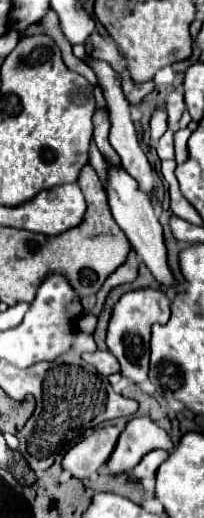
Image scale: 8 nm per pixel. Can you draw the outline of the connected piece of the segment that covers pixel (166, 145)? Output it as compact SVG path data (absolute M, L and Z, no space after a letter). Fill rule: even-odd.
M168 128L168 132L158 140L158 144L156 144L156 152L158 152L160 160L174 158L174 132L176 132L176 130Z

